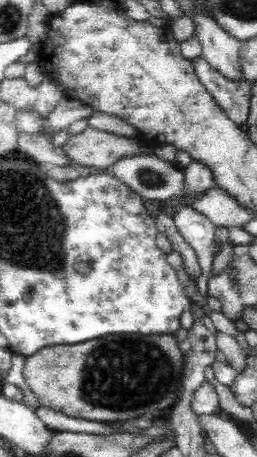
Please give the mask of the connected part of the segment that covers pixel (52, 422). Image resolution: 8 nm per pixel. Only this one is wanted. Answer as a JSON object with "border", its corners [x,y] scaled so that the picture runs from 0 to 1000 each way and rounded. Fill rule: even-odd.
{"border":[[[144,888],[125,899],[163,917],[163,923],[210,945],[339,945],[342,950],[459,950],[467,941],[440,943],[405,926],[280,915],[214,899],[210,895]]]}

